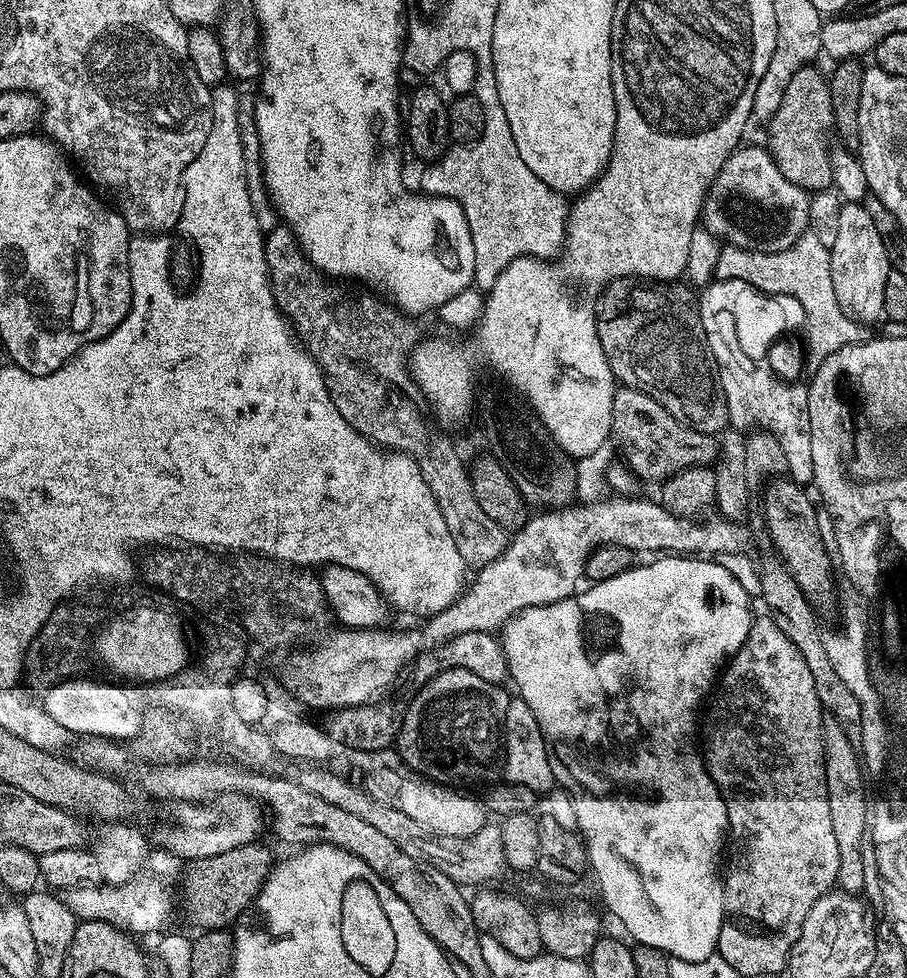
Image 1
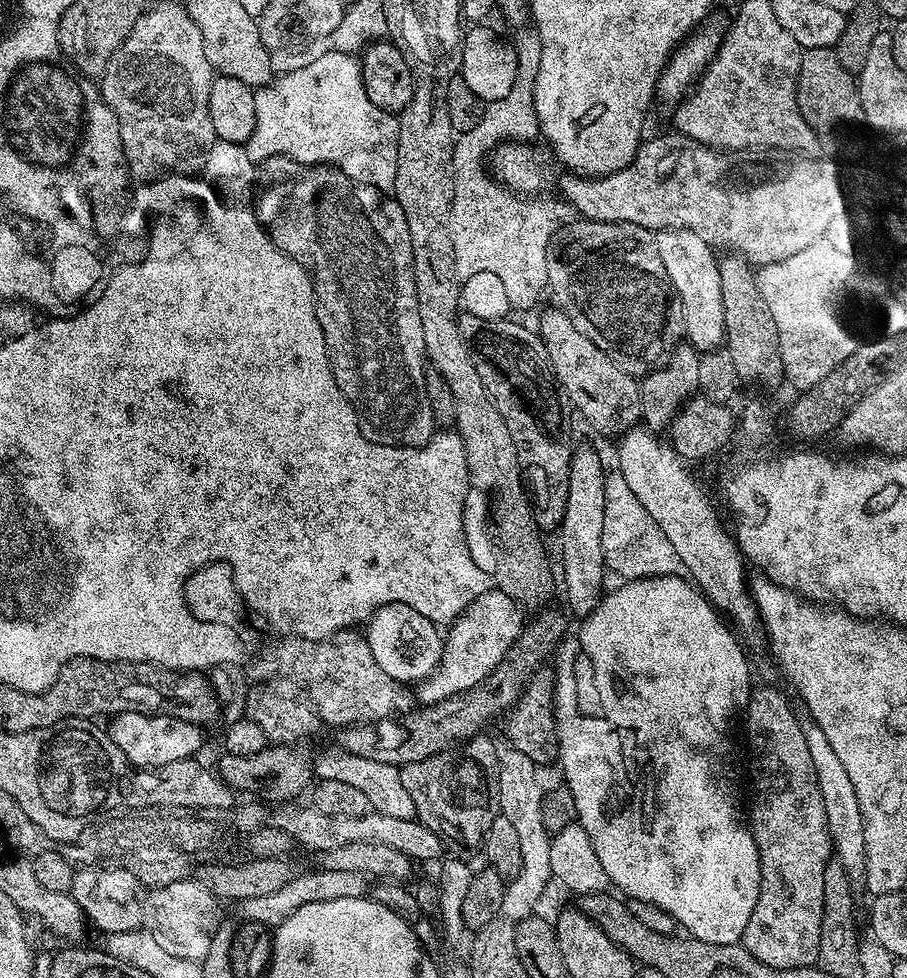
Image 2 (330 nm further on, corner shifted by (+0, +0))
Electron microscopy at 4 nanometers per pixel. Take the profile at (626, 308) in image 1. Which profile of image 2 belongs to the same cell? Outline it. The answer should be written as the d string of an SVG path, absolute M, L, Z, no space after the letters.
M576 218L573 224L557 227L548 244L546 254L548 288L550 296L574 322L576 329L598 350L609 356L623 372L642 378L647 372L664 363L670 349L681 343L684 336L684 319L680 299L672 290L666 274L662 254L658 254L653 229L634 226L634 222L606 222Z

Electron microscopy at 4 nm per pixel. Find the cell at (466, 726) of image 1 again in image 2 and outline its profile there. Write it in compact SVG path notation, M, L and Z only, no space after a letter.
M484 734L473 736L459 750L439 752L422 762L405 764L400 768L402 786L406 786L406 794L414 798L415 819L430 830L434 830L445 841L457 840L464 848L479 849L483 845L486 830L490 830L490 822L494 822L494 818L500 811L500 799L498 798L500 752L486 737L487 735Z

